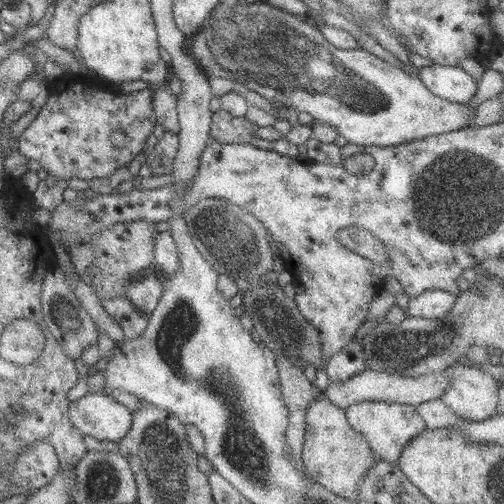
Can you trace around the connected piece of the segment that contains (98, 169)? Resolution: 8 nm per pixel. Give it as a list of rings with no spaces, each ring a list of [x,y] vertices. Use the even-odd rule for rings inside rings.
[[[90,82],[80,92],[80,104],[76,94],[66,84],[64,100],[56,90],[49,94],[48,102],[41,107],[34,121],[20,136],[19,152],[28,159],[36,160],[49,174],[70,180],[81,178],[90,181],[92,178],[109,177],[121,166],[127,166],[134,157],[147,148],[146,141],[153,134],[158,123],[152,108],[153,92],[148,88],[136,92],[119,92],[117,90],[100,90],[90,94]],[[112,132],[126,132],[128,142],[125,150],[116,148],[110,142]]]

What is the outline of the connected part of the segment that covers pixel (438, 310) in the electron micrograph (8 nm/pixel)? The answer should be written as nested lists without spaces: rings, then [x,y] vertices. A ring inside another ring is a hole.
[[[440,289],[425,290],[422,294],[409,297],[408,316],[419,319],[443,318],[454,306],[456,295]]]

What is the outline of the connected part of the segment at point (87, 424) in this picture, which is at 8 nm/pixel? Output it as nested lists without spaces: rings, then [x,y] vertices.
[[[89,392],[69,405],[69,419],[83,436],[118,443],[130,430],[132,411],[104,393]]]

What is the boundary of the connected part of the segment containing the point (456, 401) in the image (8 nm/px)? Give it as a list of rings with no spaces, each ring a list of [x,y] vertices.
[[[468,360],[455,362],[445,371],[446,387],[441,394],[444,404],[451,408],[460,418],[467,420],[486,420],[497,413],[499,401],[500,382],[490,373],[480,371],[479,366],[470,363]]]

